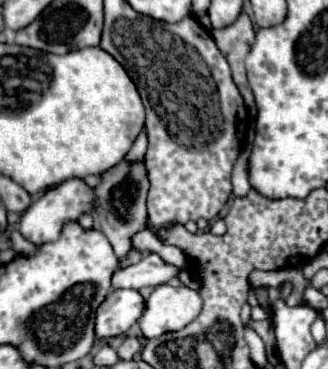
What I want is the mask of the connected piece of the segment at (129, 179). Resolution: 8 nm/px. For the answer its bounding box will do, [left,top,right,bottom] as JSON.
[95,160,147,258]

